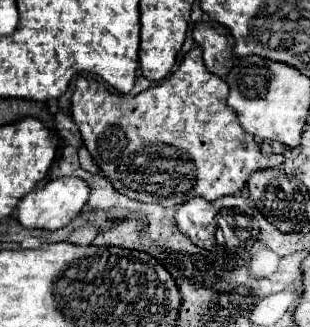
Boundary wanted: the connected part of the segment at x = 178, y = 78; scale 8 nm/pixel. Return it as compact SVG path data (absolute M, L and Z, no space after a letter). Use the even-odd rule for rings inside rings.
M197 46L185 54L181 66L169 78L137 96L113 94L99 84L99 80L79 76L71 98L71 118L95 164L117 192L161 206L177 206L193 196L215 200L225 194L241 192L253 172L273 166L273 158L261 154L255 138L249 132L243 132L235 112L227 108L227 92L227 82L205 70L203 52Z

